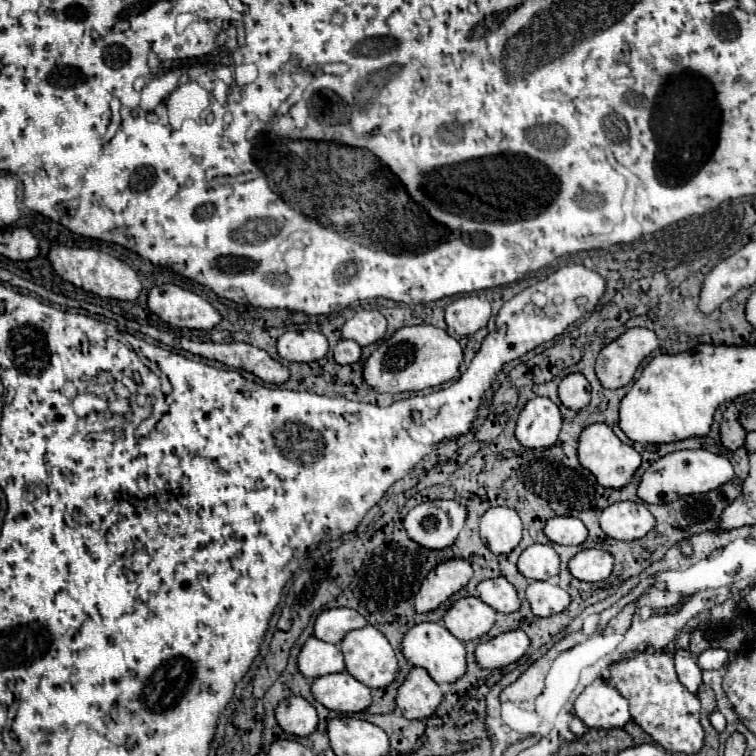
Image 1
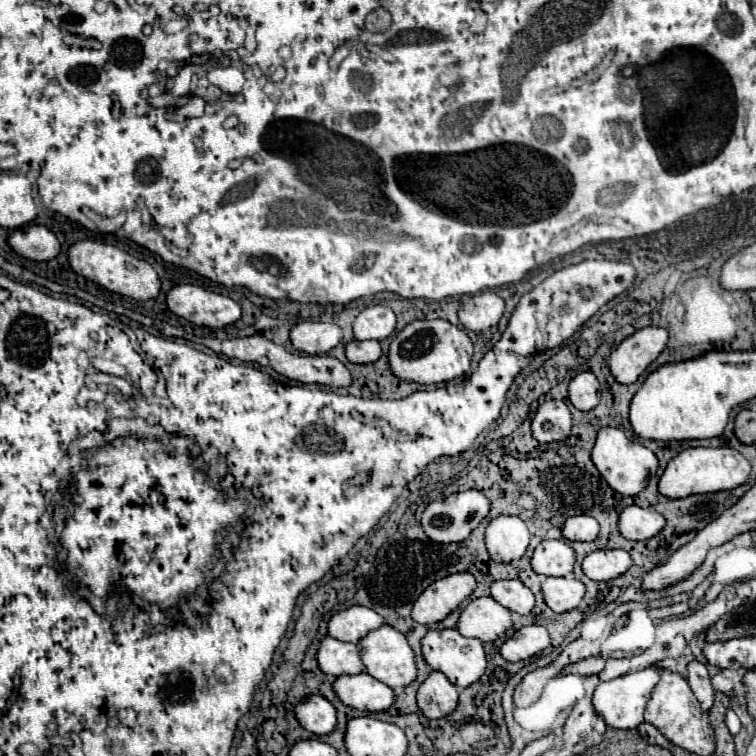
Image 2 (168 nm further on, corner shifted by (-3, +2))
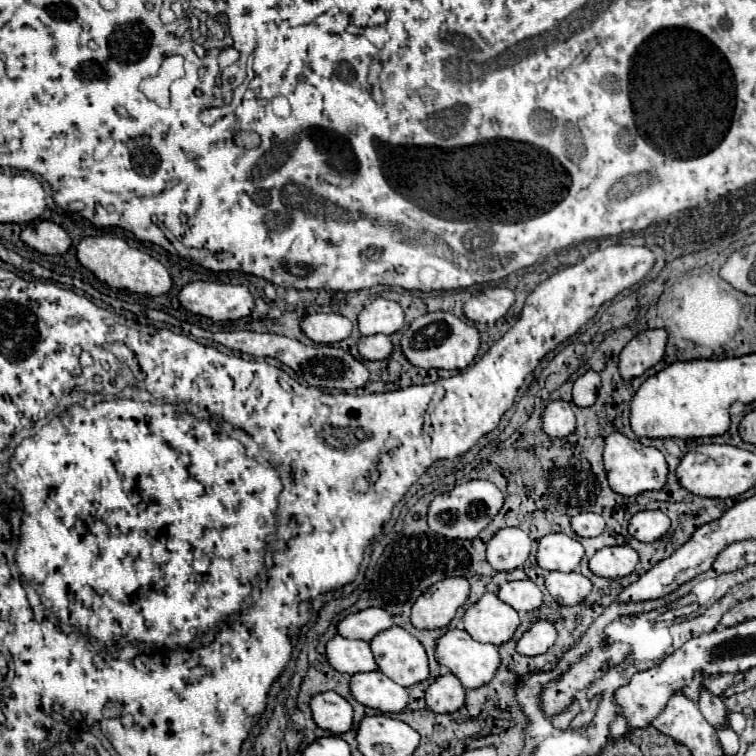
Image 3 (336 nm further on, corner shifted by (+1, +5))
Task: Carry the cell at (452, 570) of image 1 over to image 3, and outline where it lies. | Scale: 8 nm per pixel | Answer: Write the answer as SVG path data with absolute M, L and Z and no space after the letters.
M447 577L431 585L411 609L411 623L417 629L439 629L449 625L455 611L467 601L469 581L465 577Z

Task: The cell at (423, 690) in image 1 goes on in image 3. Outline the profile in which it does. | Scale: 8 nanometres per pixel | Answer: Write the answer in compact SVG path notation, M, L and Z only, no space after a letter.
M443 673L427 687L425 701L433 713L453 713L465 703L465 691L453 673Z

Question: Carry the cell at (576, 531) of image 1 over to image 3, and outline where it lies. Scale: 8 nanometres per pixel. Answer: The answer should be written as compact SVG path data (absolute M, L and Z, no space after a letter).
M579 513L571 519L571 527L579 537L597 537L605 529L605 521L597 513Z

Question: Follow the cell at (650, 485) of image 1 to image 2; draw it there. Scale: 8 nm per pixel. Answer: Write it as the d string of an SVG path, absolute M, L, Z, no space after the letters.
M689 448L683 450L677 458L673 458L661 480L659 492L671 500L687 498L691 494L709 494L709 492L723 492L733 490L749 480L751 464L733 448Z

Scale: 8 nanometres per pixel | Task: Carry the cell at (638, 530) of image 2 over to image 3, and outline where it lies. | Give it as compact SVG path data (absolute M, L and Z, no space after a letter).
M639 511L629 521L629 535L637 541L657 541L669 529L669 517L661 511Z

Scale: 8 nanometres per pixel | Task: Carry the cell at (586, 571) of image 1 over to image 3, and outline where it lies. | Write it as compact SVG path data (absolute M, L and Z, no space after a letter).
M603 547L589 559L589 569L599 577L625 577L629 575L639 557L631 547Z

